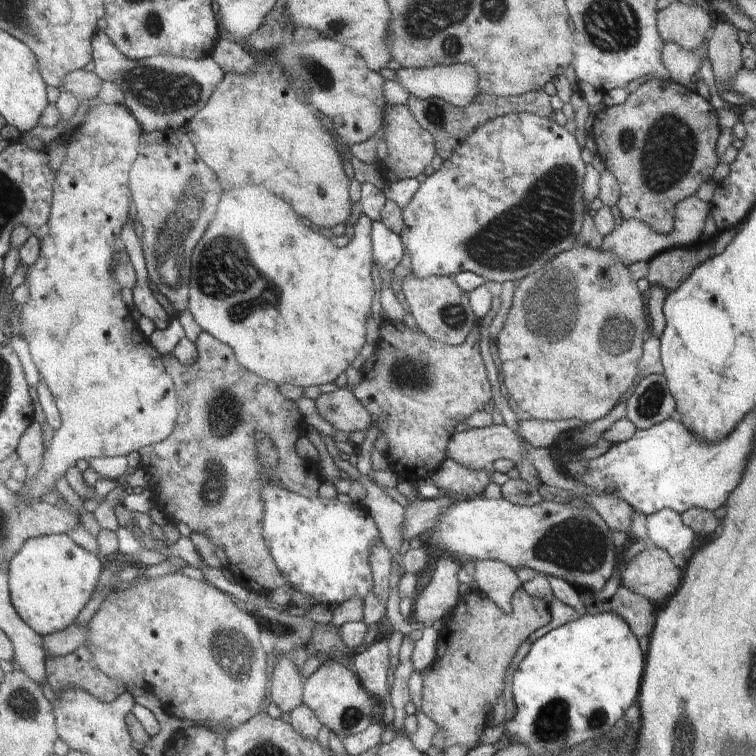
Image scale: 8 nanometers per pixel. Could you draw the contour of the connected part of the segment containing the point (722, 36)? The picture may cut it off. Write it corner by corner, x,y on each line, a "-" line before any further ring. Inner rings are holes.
727,21
713,23
712,27
713,32
706,42
706,57
710,62
716,90
729,91
727,81
742,66
736,28

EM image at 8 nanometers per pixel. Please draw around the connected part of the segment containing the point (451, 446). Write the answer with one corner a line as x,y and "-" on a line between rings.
491,425
489,427
470,428
460,433
455,433
455,436
450,438
448,442
448,456
449,458
458,461
459,464
475,470
489,470
492,462
499,459
505,459
513,462
513,466
516,466
515,462
519,460
522,454
522,440
513,433
511,429
505,427
505,425

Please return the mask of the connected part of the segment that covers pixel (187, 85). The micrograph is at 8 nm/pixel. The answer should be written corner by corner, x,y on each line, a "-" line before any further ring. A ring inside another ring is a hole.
104,31
92,40
95,69
103,82
112,82
127,96
127,108
135,115
143,131
161,129
179,131
192,121
194,114
203,110
226,72
215,59
188,59
175,55
157,55
146,59
132,59
122,53

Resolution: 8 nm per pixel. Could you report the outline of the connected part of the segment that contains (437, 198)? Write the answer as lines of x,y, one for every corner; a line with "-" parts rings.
509,113
500,117
492,118
483,126
477,127
460,144
454,155
443,162
443,166
438,171
429,171
427,178
420,184
420,189
413,197
406,209
404,209
405,224
401,231
403,244
406,245
406,252
412,258
412,270
418,277
450,276
471,271
481,275
487,282
511,282
522,279
535,271
538,271
553,257
562,252
568,251
575,246
579,240
579,231
583,213
587,210
586,203
582,199
582,178
585,164
581,161
579,153
582,148
578,147
573,135
567,130
555,124
552,119
526,113

